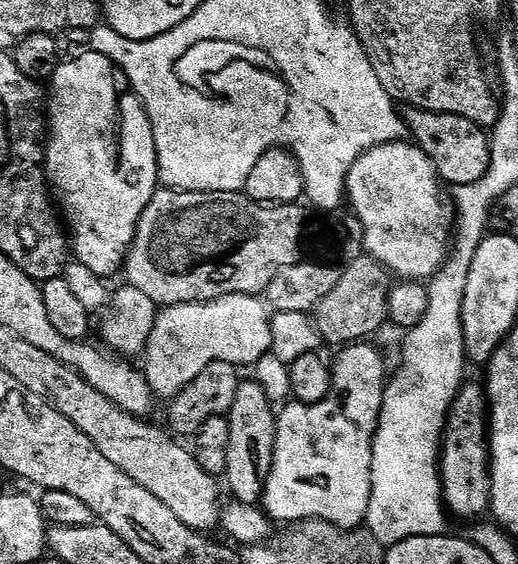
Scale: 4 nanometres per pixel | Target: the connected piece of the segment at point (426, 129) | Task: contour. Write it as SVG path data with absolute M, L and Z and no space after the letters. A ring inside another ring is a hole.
M403 107L402 121L406 123L409 139L417 144L434 164L439 180L447 185L480 182L490 165L490 137L487 129L456 114L440 114L419 108Z

